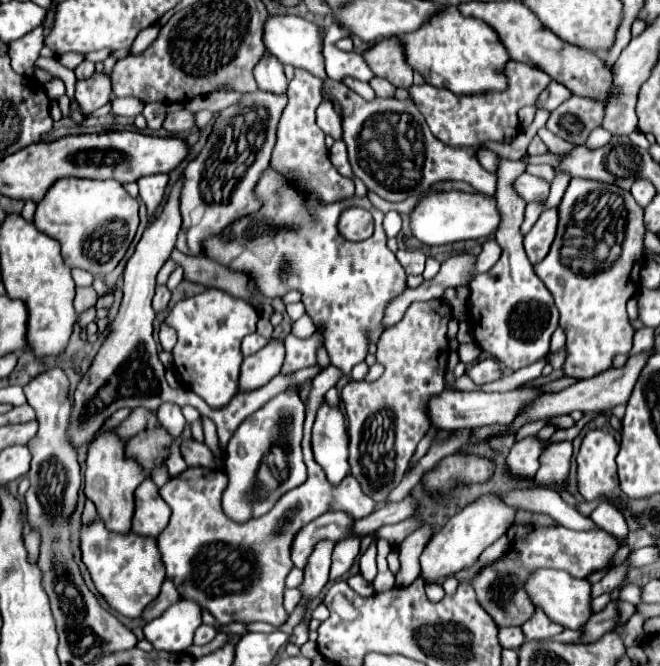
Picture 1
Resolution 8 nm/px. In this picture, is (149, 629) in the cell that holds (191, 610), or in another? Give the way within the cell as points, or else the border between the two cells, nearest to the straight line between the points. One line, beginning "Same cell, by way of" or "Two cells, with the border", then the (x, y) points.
Same cell, by way of (170, 623)

